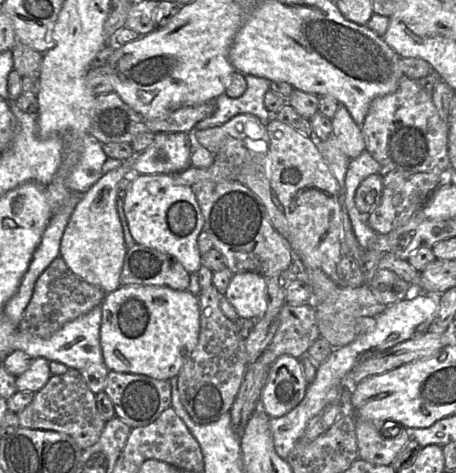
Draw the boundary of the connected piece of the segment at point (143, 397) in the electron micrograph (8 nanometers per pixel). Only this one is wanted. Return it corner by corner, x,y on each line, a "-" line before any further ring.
109,371
105,392
113,403
115,416
132,429
146,426
171,405
170,380
158,380
147,375

